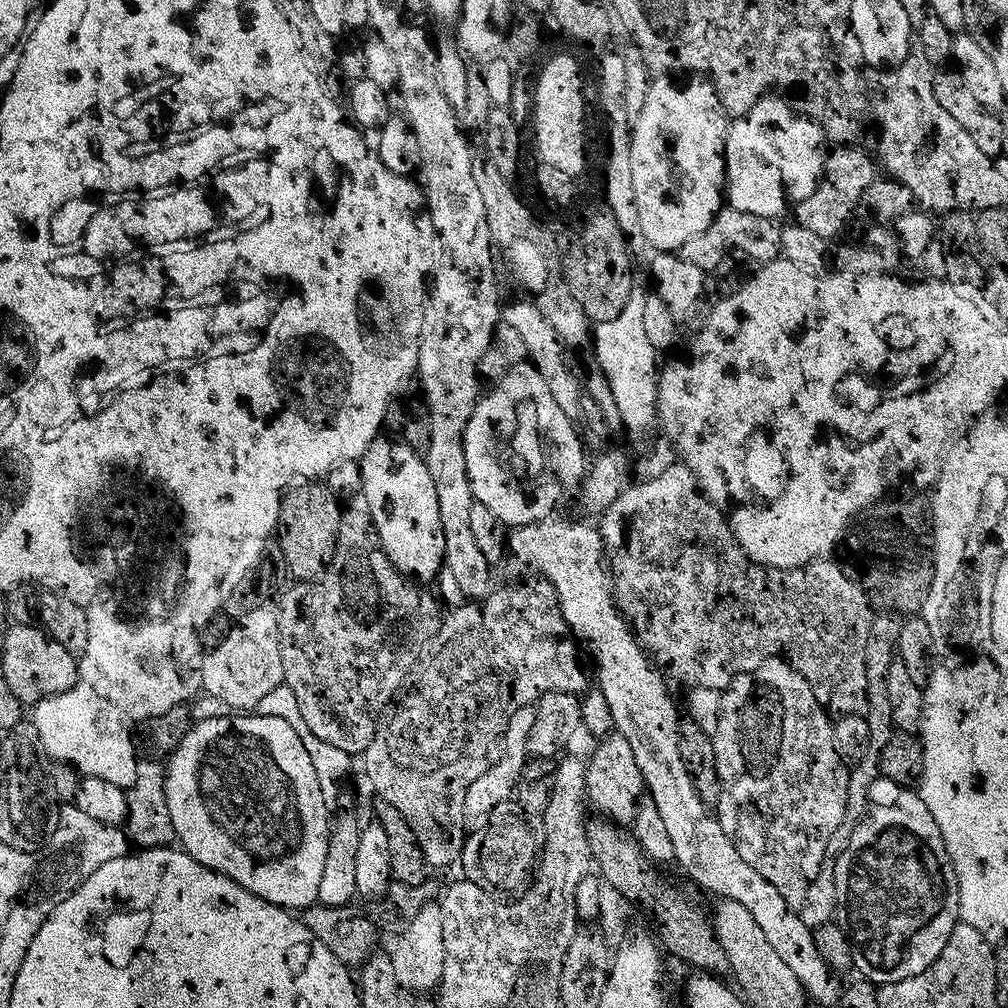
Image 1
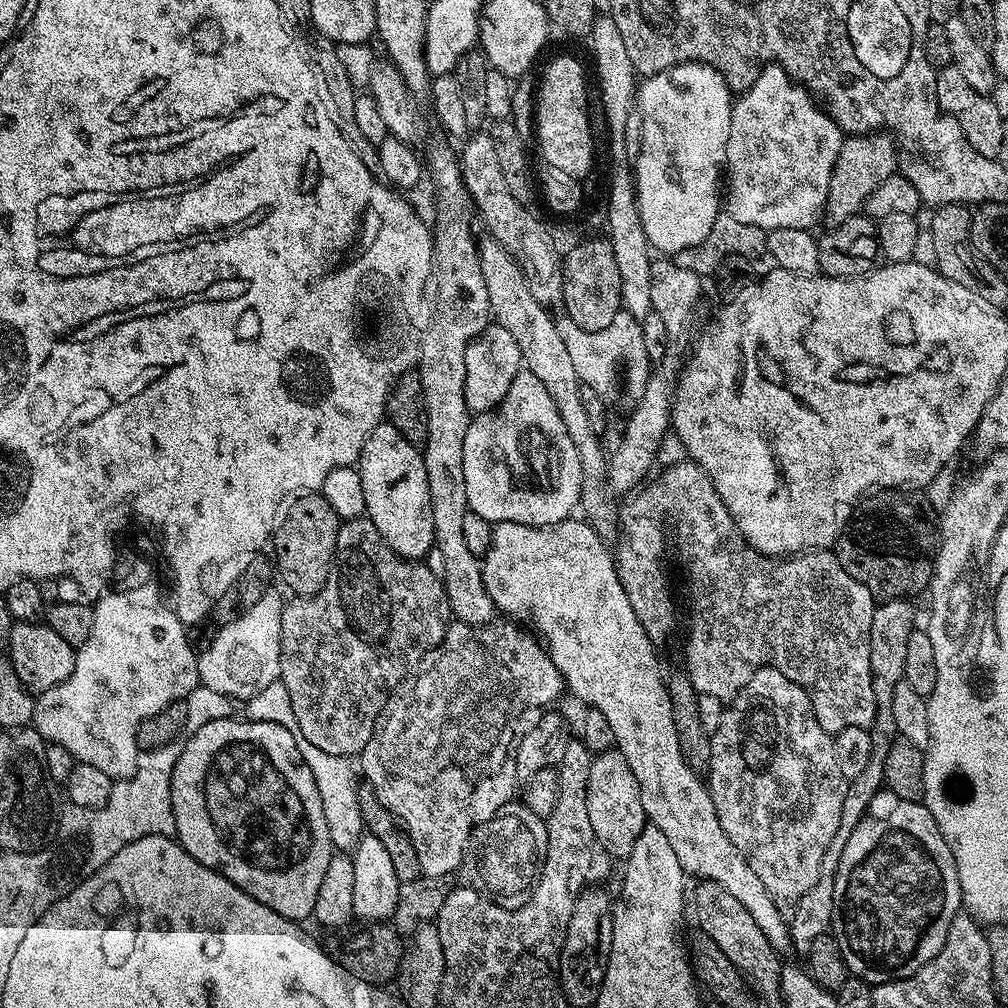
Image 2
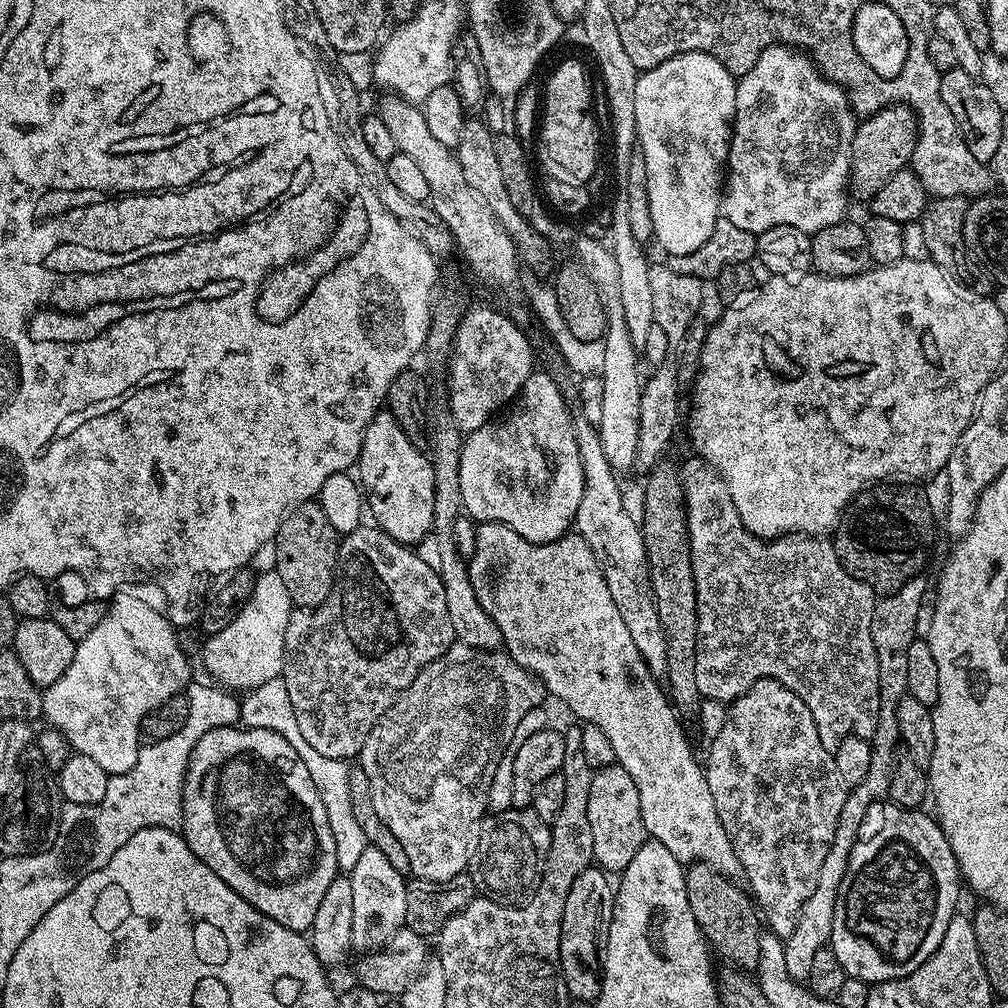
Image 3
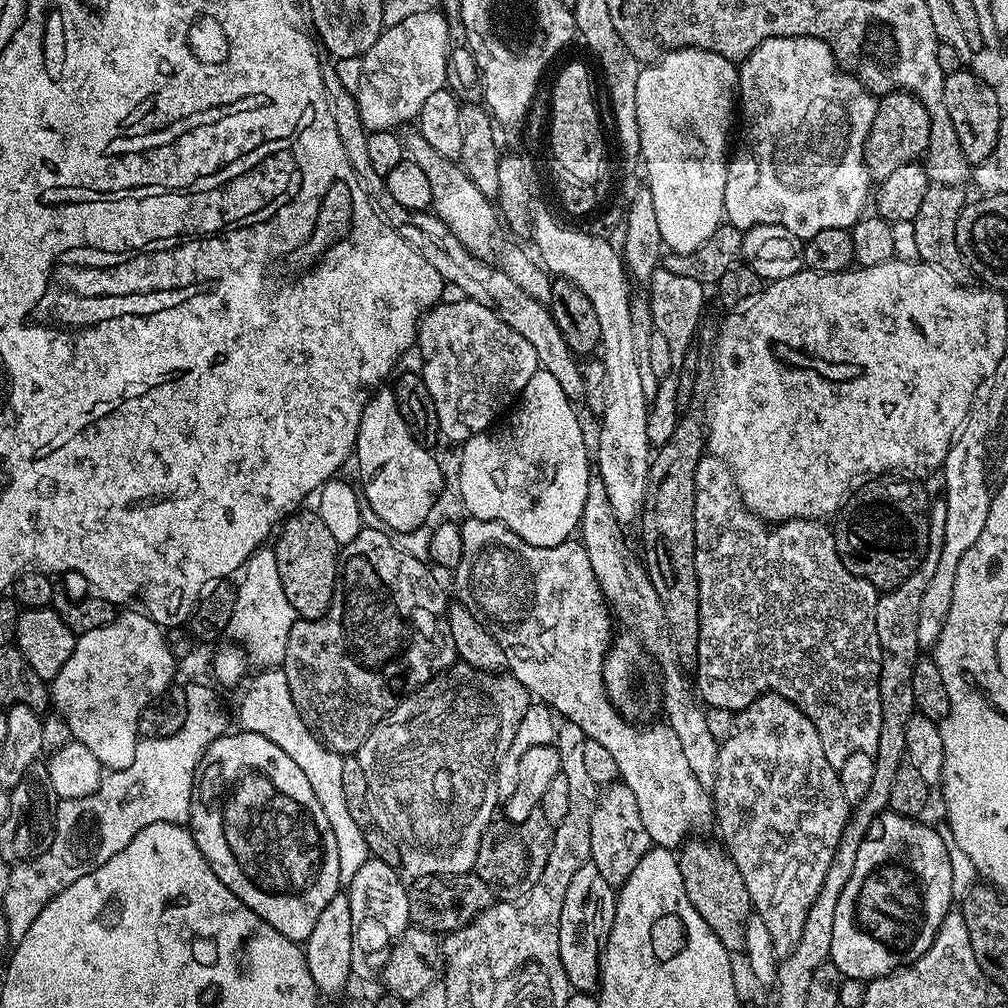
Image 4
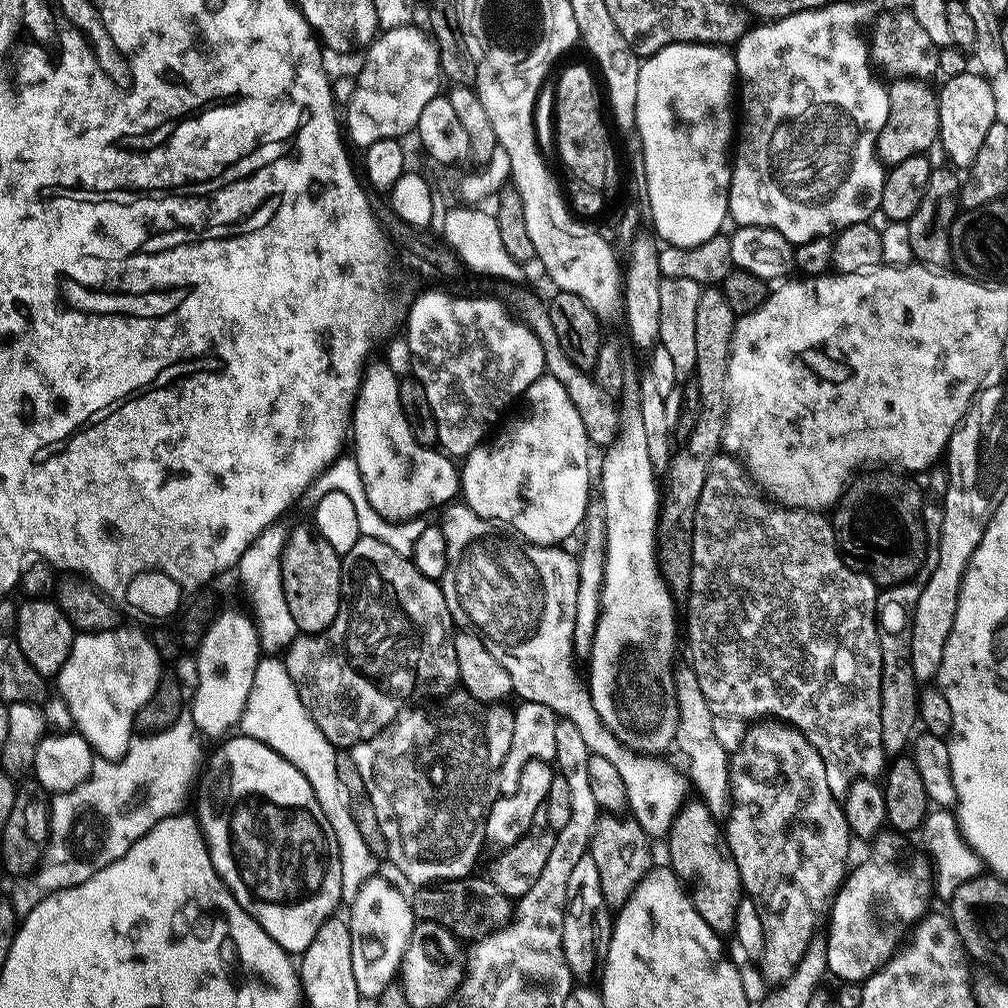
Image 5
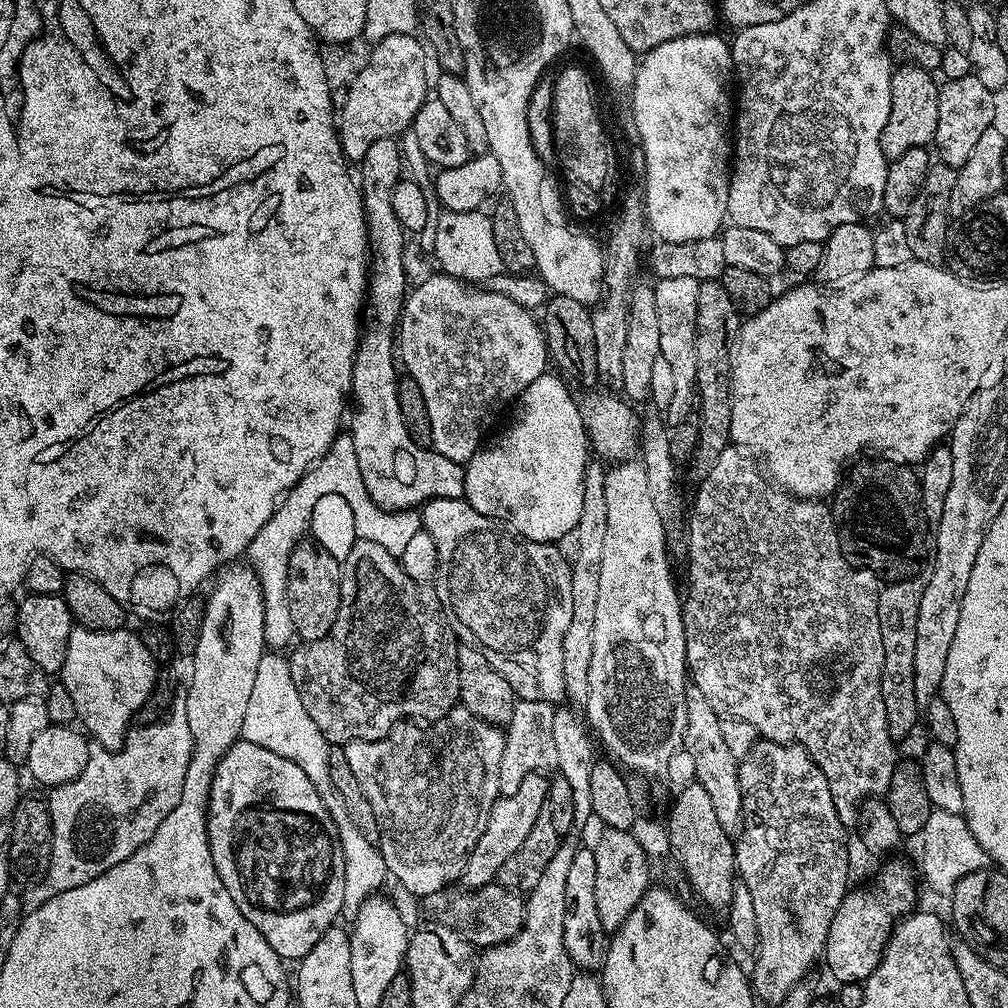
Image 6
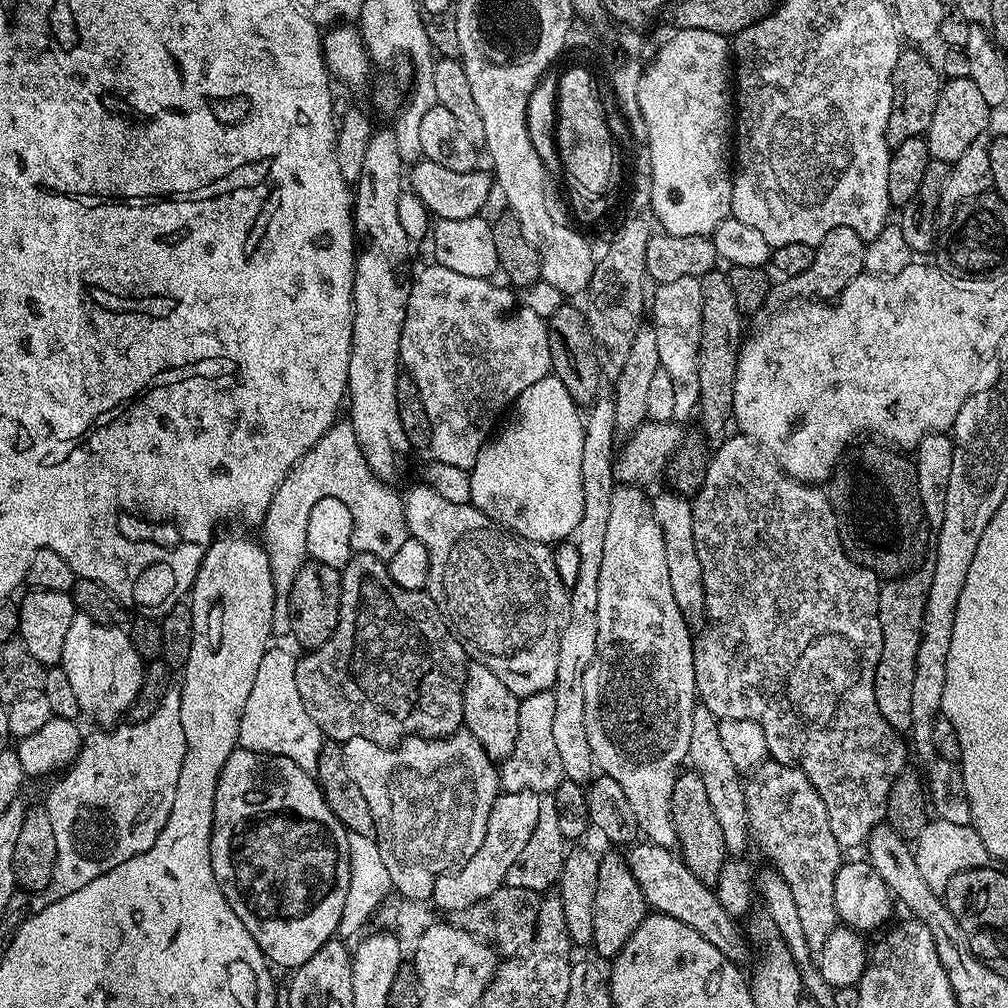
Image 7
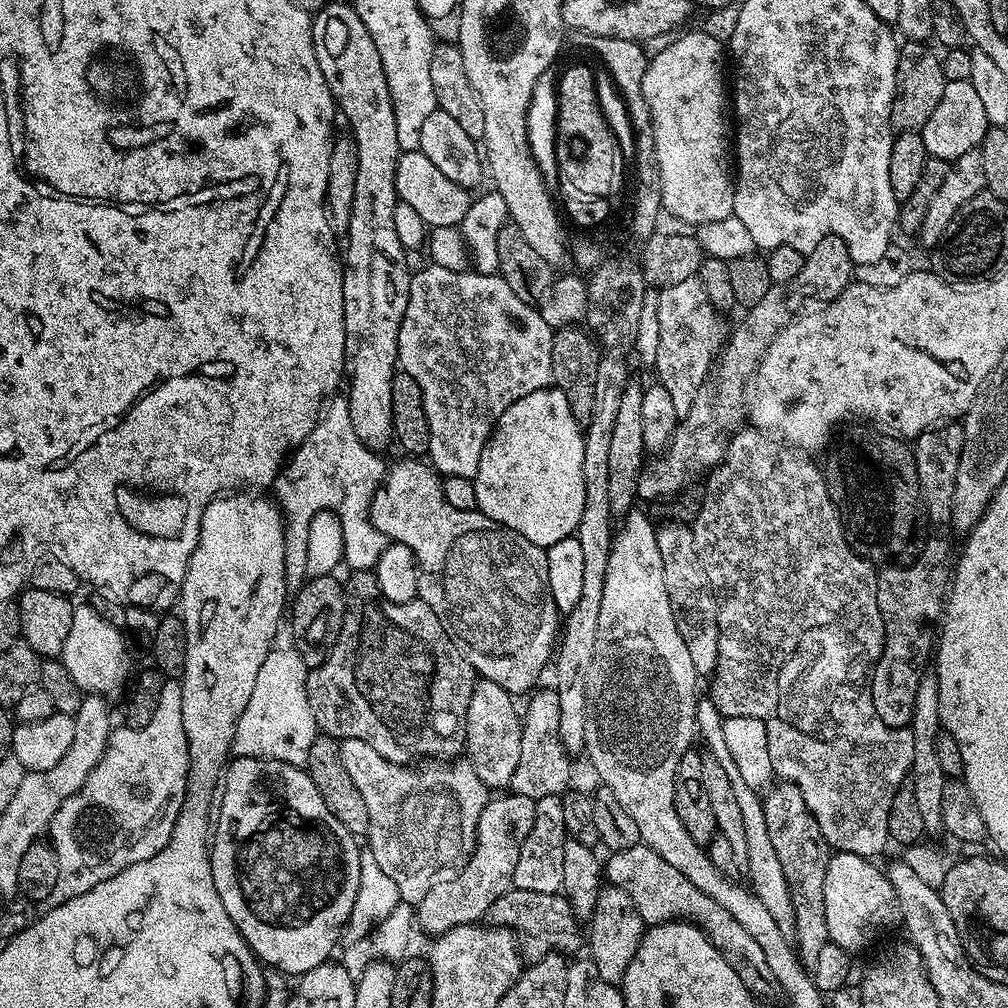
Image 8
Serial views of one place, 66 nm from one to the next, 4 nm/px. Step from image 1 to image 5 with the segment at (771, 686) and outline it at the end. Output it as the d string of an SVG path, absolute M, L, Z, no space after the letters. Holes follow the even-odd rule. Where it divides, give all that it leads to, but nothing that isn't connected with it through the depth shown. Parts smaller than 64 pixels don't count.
M764 718L749 727L742 744L731 753L728 782L730 807L723 825L724 837L728 839L747 899L756 903L758 918L762 918L764 952L758 957L758 964L769 985L775 986L790 978L798 962L802 962L820 915L829 911L830 901L846 879L850 868L848 823L841 801L832 793L833 781L819 750L804 733L776 718Z

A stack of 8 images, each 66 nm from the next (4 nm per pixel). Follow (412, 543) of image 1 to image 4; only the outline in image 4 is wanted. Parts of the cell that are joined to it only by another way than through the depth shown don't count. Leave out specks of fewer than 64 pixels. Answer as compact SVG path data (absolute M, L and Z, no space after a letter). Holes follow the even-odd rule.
M381 386L369 395L358 426L354 456L357 461L360 459L363 503L374 510L385 529L412 532L427 522L436 495L444 488L444 472L432 455L410 434L391 387Z

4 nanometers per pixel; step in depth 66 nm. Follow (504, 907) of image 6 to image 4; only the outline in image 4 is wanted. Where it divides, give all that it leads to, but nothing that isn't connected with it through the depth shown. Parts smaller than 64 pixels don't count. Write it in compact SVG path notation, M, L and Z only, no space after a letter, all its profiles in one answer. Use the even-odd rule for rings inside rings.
M475 871L454 874L453 876L421 876L411 881L408 888L408 918L415 927L425 928L437 934L447 934L466 926L477 916L484 912L494 902L494 894L482 878L476 876Z

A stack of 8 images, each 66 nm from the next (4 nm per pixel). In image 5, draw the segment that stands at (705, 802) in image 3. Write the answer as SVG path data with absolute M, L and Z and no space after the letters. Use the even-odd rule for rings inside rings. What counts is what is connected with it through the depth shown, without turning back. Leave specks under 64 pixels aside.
M457 502L457 504L452 504L449 506L448 509L445 510L444 521L442 521L442 527L444 530L444 537L446 538L446 546L448 547L448 566L447 566L448 573L446 576L446 580L449 580L449 582L452 583L452 592L453 593L451 592L451 595L454 597L454 600L455 600L454 595L456 595L456 600L458 603L460 603L461 610L464 611L466 615L468 615L469 622L473 624L473 625L472 624L469 624L469 625L471 625L471 627L473 629L475 629L475 631L477 633L479 633L479 635L483 636L485 641L487 641L487 643L489 645L491 645L491 647L493 649L499 650L498 655L499 655L500 661L502 662L502 666L506 666L506 674L510 674L510 682L512 683L513 693L515 693L515 695L517 697L519 697L520 700L529 700L530 702L542 702L542 706L550 706L550 710L554 710L557 714L557 717L559 717L559 719L569 720L570 722L574 722L574 726L578 726L578 730L580 731L580 733L582 733L582 739L586 741L586 746L588 747L589 753L595 754L597 756L601 756L602 758L606 758L608 761L614 762L614 766L618 766L618 774L622 774L622 782L626 782L626 794L628 795L627 807L630 809L630 815L631 815L632 819L637 820L637 822L640 823L640 825L642 826L642 830L650 838L656 838L656 836L660 836L660 838L667 837L668 831L670 831L670 829L672 829L673 818L675 816L677 816L677 814L680 813L680 809L684 807L686 801L689 799L690 781L689 781L687 775L685 775L685 773L683 771L681 771L681 769L679 772L679 770L676 769L674 765L667 764L667 762L664 760L659 760L659 758L656 757L659 755L641 754L639 751L636 751L637 753L631 752L631 750L628 749L626 745L624 745L627 743L625 743L625 741L623 739L621 739L621 737L615 736L615 734L613 732L611 732L608 729L608 727L602 722L602 718L600 718L598 716L598 710L594 710L594 702L592 701L592 696L590 695L590 693L588 693L587 683L585 683L585 681L582 679L581 673L580 673L580 676L578 673L576 673L576 660L574 657L572 657L572 652L574 653L574 641L576 638L576 603L578 602L578 582L580 581L580 562L579 562L579 559L577 559L577 557L575 555L573 555L573 553L571 556L571 554L568 553L566 550L567 547L564 547L564 546L549 546L547 544L532 544L532 543L530 543L529 540L523 539L523 538L513 534L511 531L505 530L503 527L501 527L501 525L499 525L493 521L487 520L486 518L482 518L478 514L474 514L474 510L470 510L468 508L468 505L463 503L463 502Z

